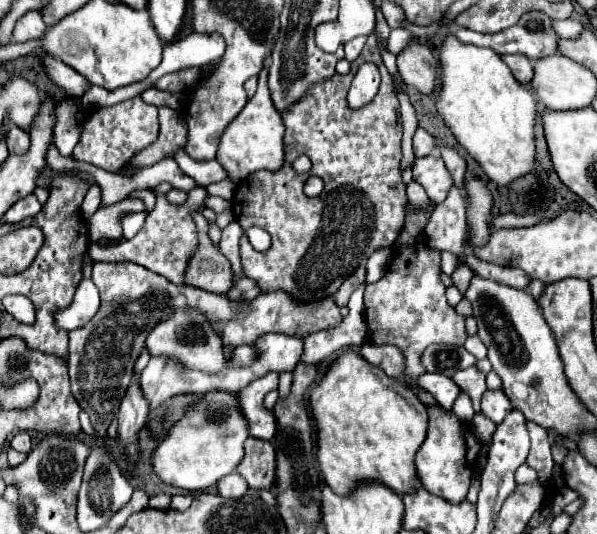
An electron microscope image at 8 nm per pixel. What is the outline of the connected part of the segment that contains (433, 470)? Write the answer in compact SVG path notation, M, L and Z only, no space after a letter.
M437 405L437 407L427 407L427 413L429 413L427 439L417 451L415 459L421 485L433 495L441 495L443 499L461 503L461 499L465 499L467 489L471 485L473 467L481 451L481 443L475 437L473 429L467 423L463 423L451 409L443 409L441 405Z

